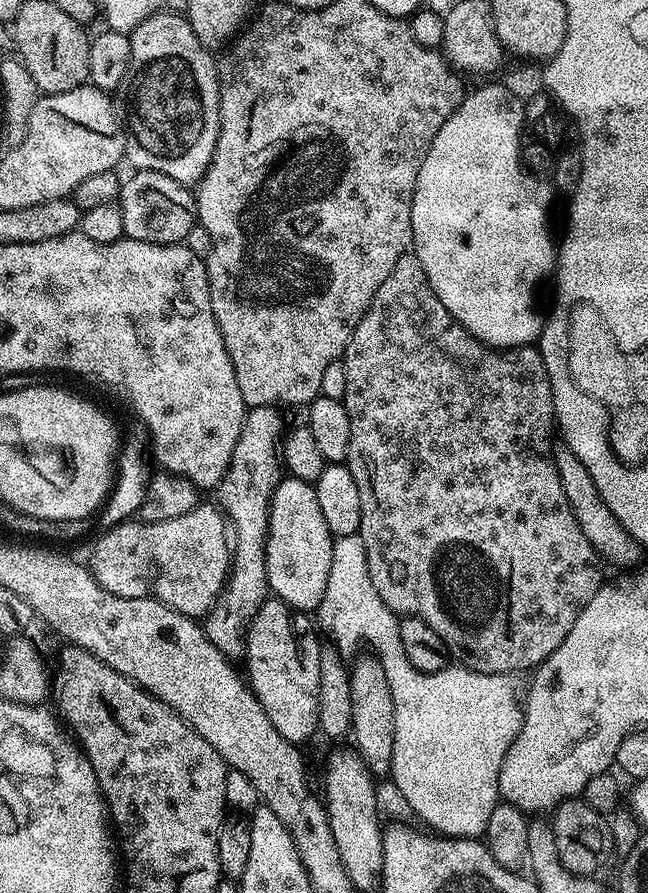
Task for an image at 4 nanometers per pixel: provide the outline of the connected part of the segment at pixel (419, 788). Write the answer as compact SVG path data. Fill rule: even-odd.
M359 534L355 536L337 536L332 542L332 561L330 562L330 582L326 582L326 594L319 606L319 611L340 612L340 624L352 636L365 640L368 644L384 644L378 651L380 665L386 670L386 678L390 682L390 694L394 698L394 748L392 750L392 770L390 780L396 783L400 796L425 820L427 827L433 833L444 838L480 838L483 837L486 826L490 822L490 814L495 810L498 801L501 799L500 787L498 786L498 774L502 768L502 758L506 756L506 750L514 742L514 738L520 732L520 721L522 719L521 705L516 705L516 696L508 685L509 677L501 674L498 676L487 676L485 672L471 672L463 666L449 666L440 672L426 674L414 670L406 658L406 650L400 645L400 620L395 612L388 609L382 602L378 590L374 590L374 582L370 578L370 570L366 562L366 546Z

